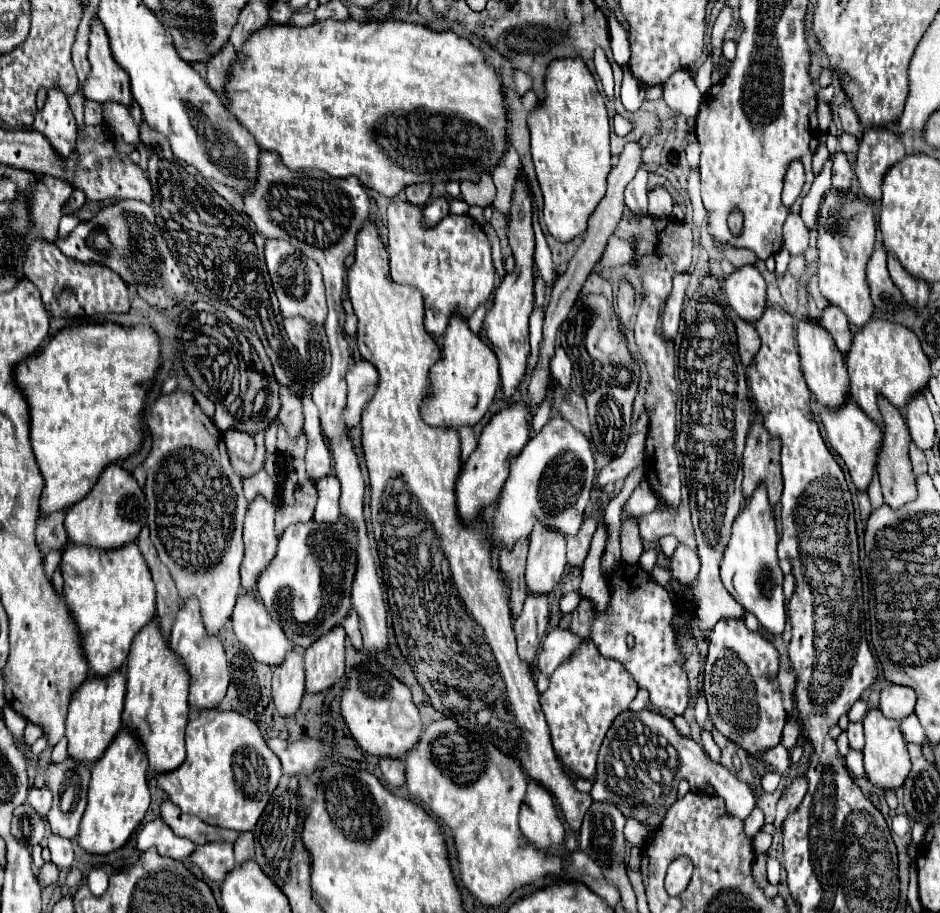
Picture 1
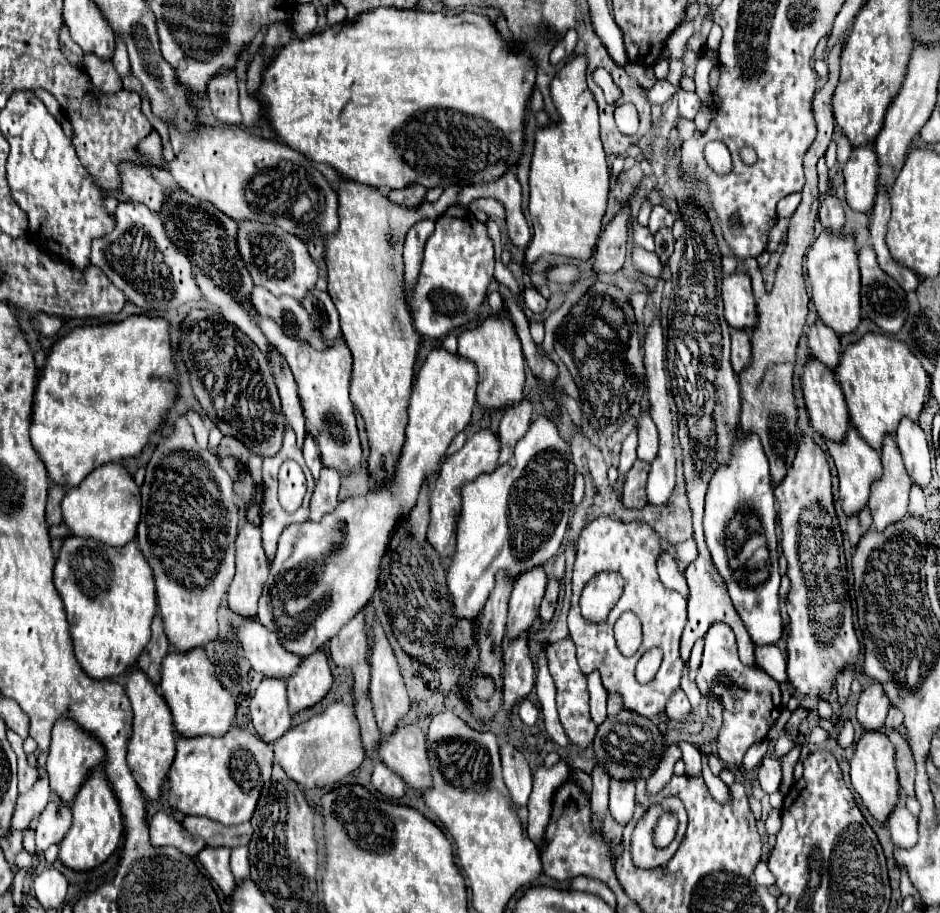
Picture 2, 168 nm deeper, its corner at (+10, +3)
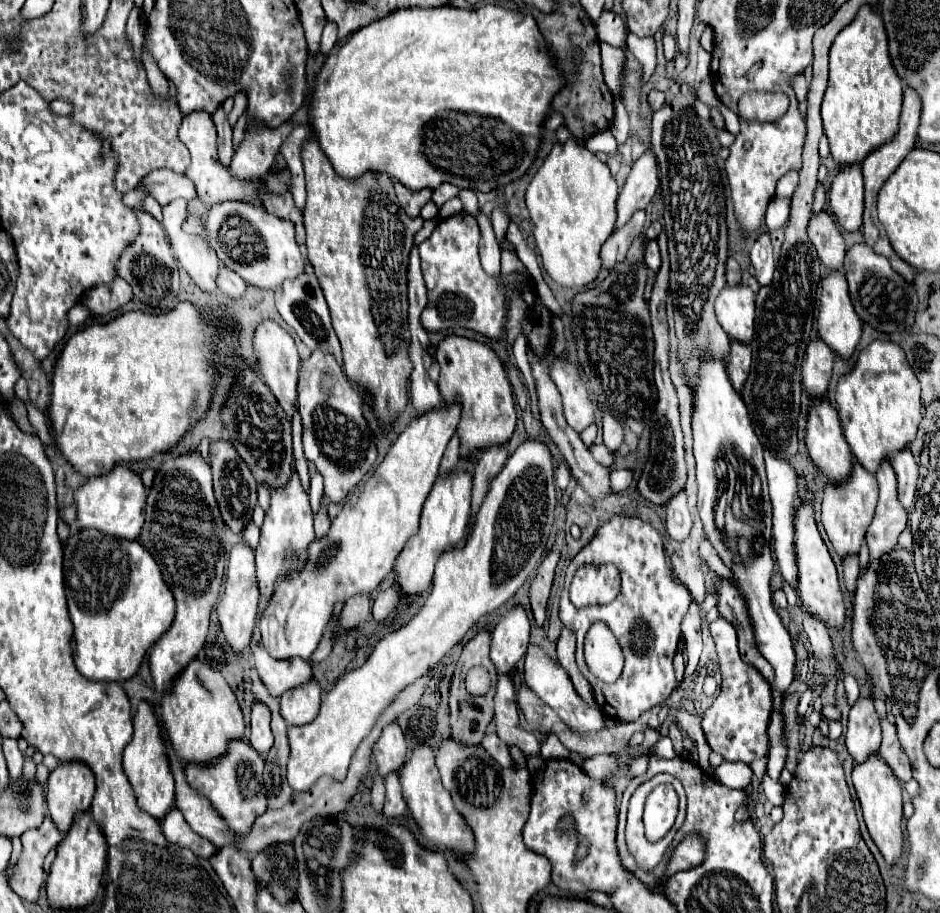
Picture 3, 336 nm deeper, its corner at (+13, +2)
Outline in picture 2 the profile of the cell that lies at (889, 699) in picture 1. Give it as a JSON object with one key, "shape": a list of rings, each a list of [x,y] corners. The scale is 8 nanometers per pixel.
{"shape":[[[874,682],[868,688],[864,688],[862,694],[860,694],[856,718],[858,718],[860,726],[866,732],[882,730],[886,714],[888,714],[888,708],[890,708],[890,700],[888,700],[882,684]]]}

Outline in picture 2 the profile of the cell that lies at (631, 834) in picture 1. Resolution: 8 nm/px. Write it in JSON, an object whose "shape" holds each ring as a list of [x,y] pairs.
{"shape":[[[610,778],[610,812],[624,826],[634,812],[634,778]]]}

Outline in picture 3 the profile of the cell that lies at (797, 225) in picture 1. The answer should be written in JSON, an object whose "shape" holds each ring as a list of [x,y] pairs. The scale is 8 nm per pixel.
{"shape":[[[793,171],[789,177],[785,175],[783,179],[781,179],[781,183],[777,183],[777,197],[781,197],[781,199],[791,199],[793,197],[793,193],[795,193],[795,189],[797,189],[797,181],[799,181],[799,175]]]}

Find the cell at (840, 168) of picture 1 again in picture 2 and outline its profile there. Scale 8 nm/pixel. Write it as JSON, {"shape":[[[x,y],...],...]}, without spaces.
{"shape":[[[832,194],[824,196],[818,210],[818,222],[822,224],[824,230],[836,232],[836,234],[844,228],[844,210],[842,210],[842,202],[836,196]]]}

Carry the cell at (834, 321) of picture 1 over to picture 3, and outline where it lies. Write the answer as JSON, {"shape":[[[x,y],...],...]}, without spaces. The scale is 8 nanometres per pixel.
{"shape":[[[815,339],[807,345],[805,359],[803,359],[803,385],[807,387],[809,395],[823,397],[831,379],[835,353],[823,339]]]}

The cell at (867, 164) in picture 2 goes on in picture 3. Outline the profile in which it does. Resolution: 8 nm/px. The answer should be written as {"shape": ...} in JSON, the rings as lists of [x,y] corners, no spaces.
{"shape":[[[845,165],[831,183],[829,207],[837,223],[847,231],[861,229],[863,223],[863,173],[861,165]]]}

